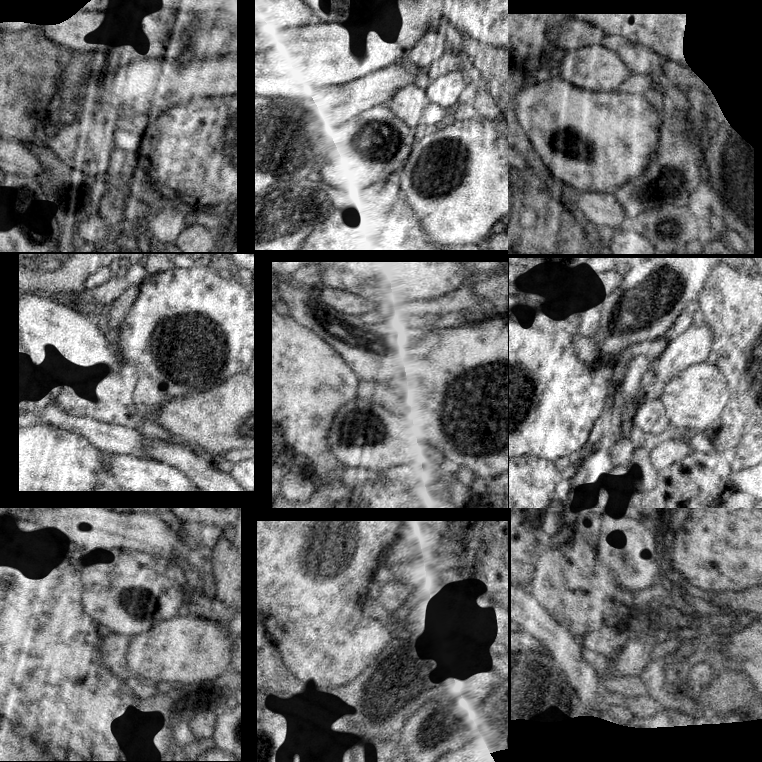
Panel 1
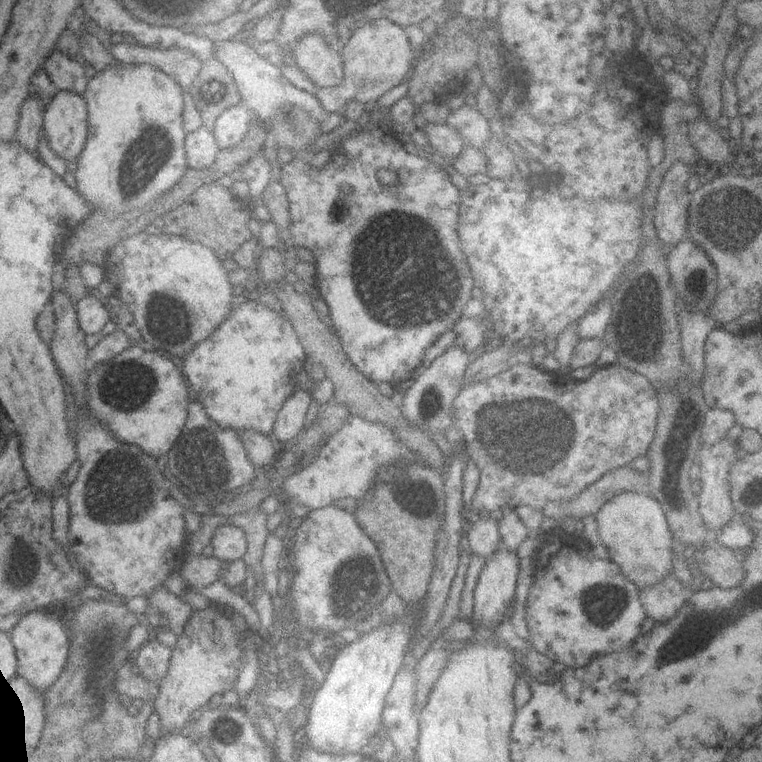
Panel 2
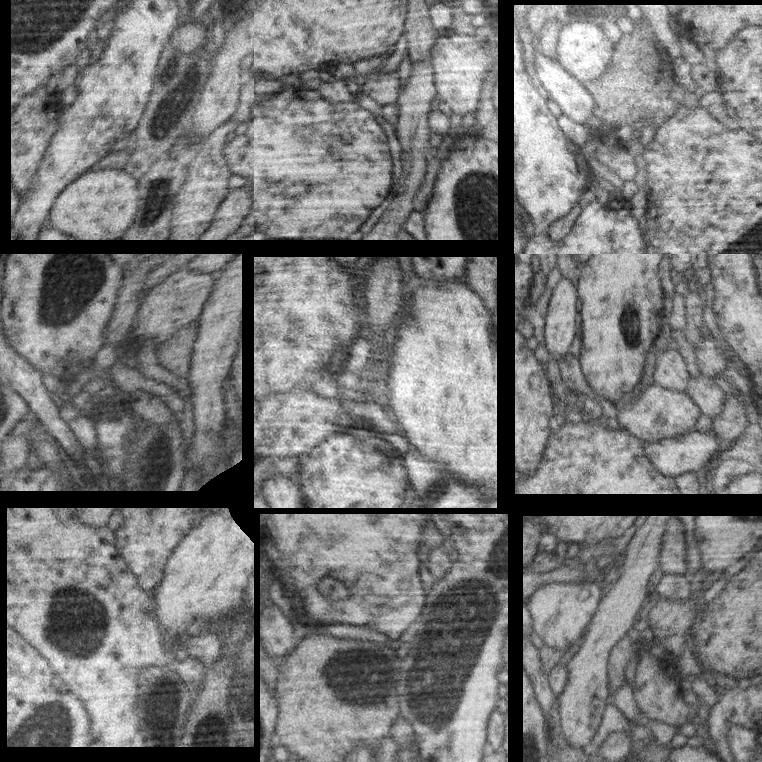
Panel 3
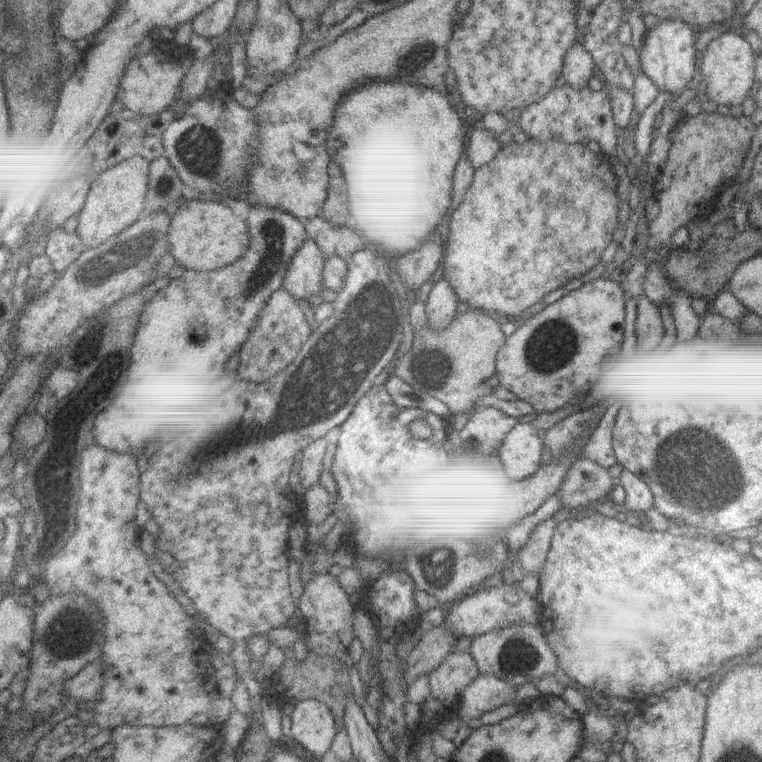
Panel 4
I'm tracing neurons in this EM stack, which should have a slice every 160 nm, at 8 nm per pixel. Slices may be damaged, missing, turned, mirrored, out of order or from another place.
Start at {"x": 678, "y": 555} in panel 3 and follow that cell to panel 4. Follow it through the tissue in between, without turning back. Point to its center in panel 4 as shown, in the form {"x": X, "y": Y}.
{"x": 649, "y": 323}

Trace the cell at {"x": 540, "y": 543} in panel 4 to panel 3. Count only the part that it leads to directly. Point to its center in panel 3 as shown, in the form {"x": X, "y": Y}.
{"x": 419, "y": 37}

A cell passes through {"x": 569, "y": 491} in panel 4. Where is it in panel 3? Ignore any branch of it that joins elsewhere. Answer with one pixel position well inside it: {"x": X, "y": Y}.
{"x": 385, "y": 89}

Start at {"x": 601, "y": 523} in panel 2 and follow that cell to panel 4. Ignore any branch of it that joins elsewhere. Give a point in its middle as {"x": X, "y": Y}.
{"x": 208, "y": 236}

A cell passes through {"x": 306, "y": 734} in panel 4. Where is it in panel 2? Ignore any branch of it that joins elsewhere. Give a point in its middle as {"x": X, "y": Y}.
{"x": 377, "y": 55}

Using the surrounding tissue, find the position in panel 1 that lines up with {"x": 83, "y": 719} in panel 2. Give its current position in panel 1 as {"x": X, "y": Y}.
{"x": 31, "y": 74}

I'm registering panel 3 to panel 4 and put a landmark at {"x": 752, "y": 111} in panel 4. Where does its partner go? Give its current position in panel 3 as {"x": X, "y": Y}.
{"x": 607, "y": 750}

